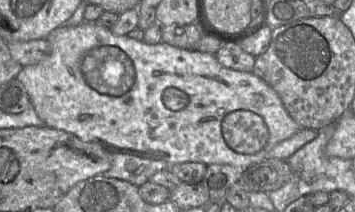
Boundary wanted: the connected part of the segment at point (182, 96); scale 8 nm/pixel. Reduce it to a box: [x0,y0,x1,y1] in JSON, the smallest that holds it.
[16,22,301,168]

